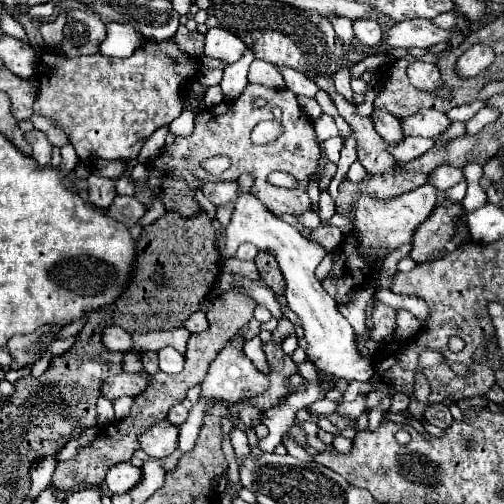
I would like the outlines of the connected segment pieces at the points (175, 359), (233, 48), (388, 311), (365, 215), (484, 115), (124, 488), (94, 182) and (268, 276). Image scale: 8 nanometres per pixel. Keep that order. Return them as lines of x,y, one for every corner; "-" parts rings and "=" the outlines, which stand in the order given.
170,346
162,348
158,352
158,358
160,358
160,370
166,374
178,374
184,368
184,356
=
210,28
206,32
204,54
210,58
218,58
224,64
232,64
244,54
244,50
246,44
238,36
226,32
224,28
=
376,302
376,310
372,314
372,320
374,320
374,328
368,332
368,336
378,342
382,342
386,336
394,334
398,328
396,326
396,310
382,304
382,302
=
424,184
418,190
412,190
410,194
402,194
390,202
378,202
376,198
362,196
354,200
354,218
356,218
356,236
360,242
360,252
368,252
370,260
368,264
376,264
384,260
394,248
412,242
414,230
432,214
436,206
436,194
434,186
=
484,106
484,108
480,108
480,110
468,120
468,124
466,124
468,134
476,134
476,132
480,132
486,124
496,122
498,116
500,116
498,108
492,108
492,106
=
130,462
124,464
116,464
108,470
106,474
106,486
112,494
126,494
130,492
134,486
138,486
142,480
142,470
132,466
=
92,174
92,176
88,178
88,186
90,186
88,200
90,200
90,204
94,204
94,206
100,208
100,210
106,210
106,208
112,204
114,196
116,196
114,184
116,184
116,182
110,180
110,178
102,178
102,176
=
258,252
256,256
256,266
258,266
258,272
260,272
260,278
262,282
276,294
284,294
286,286
284,286
284,278
282,278
282,272
280,272
280,266
274,258
274,254
270,252

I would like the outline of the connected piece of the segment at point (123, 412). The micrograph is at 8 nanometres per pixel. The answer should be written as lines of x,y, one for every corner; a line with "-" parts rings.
128,396
120,397
113,402
115,417
117,421
122,420
129,414
133,402
134,398

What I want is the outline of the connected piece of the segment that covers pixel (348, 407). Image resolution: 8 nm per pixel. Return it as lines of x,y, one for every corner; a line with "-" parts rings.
358,394
356,400
352,400
352,402
340,402
338,414
346,416
346,418
358,418
364,412
364,404
366,404
366,394

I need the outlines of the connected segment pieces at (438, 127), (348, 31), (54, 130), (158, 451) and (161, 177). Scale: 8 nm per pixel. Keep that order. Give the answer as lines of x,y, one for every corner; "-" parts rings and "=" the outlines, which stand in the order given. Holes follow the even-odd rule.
426,108
400,120
402,132
406,136
436,136
436,134
442,134
450,124
452,122
444,112
426,110
=
328,16
328,20
332,22
338,38
344,42
344,44
352,44
352,46
358,46
358,42
354,40
354,32
352,32
352,22
348,18
342,18
342,16
=
32,116
30,118
30,122
34,124
34,128
36,130
40,130
40,132
44,132
46,136
48,136
48,140
50,140
50,144
52,146
58,146
58,148
62,148
66,142
68,142
68,136
52,122
52,120
48,120
48,118
44,118
44,116
=
168,420
158,422
140,436
140,446
152,458
170,456
178,446
178,428
=
248,84
244,92
230,102
222,102
212,108
202,108
194,118
194,132
190,136
178,136
174,144
164,146
162,152
146,164
148,176
144,182
136,182
136,198
150,208
150,198
162,200
166,212
178,212
182,218
192,218
200,212
206,212
200,202
194,198
194,192
200,190
202,182
212,182
210,174
200,166
202,160
212,156
228,156
232,160
230,168
216,176
220,182
236,182
242,172
248,172
254,178
252,194
272,212
272,214
302,214
310,210
310,198
306,194
306,182
314,172
318,172
318,160
320,160
320,146
314,142
314,128
310,118
302,112
296,94
290,90
272,90
262,84
-
256,96
266,96
268,106
254,108
252,100
-
278,106
282,110
282,124
284,134
266,146
256,146
250,140
252,128
262,120
272,120
272,108
-
270,172
288,172
296,178
296,188
278,188
272,186
266,178

